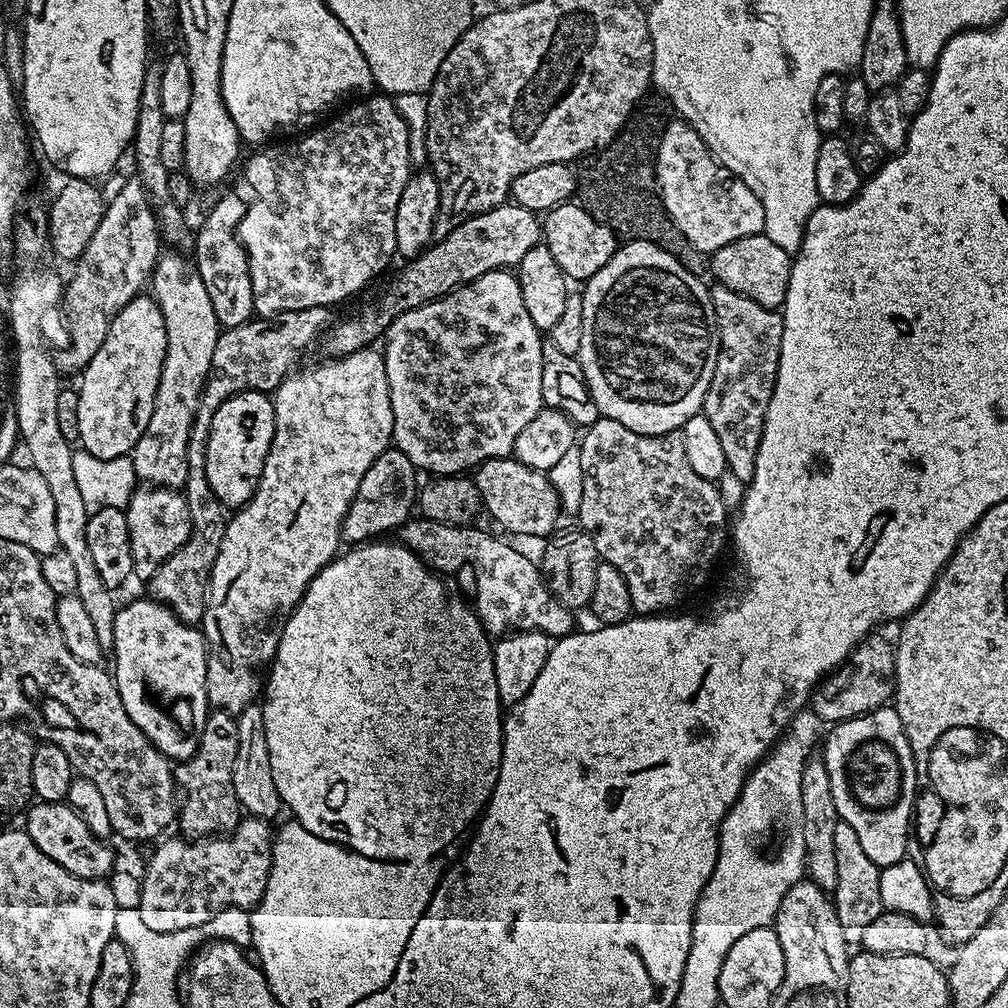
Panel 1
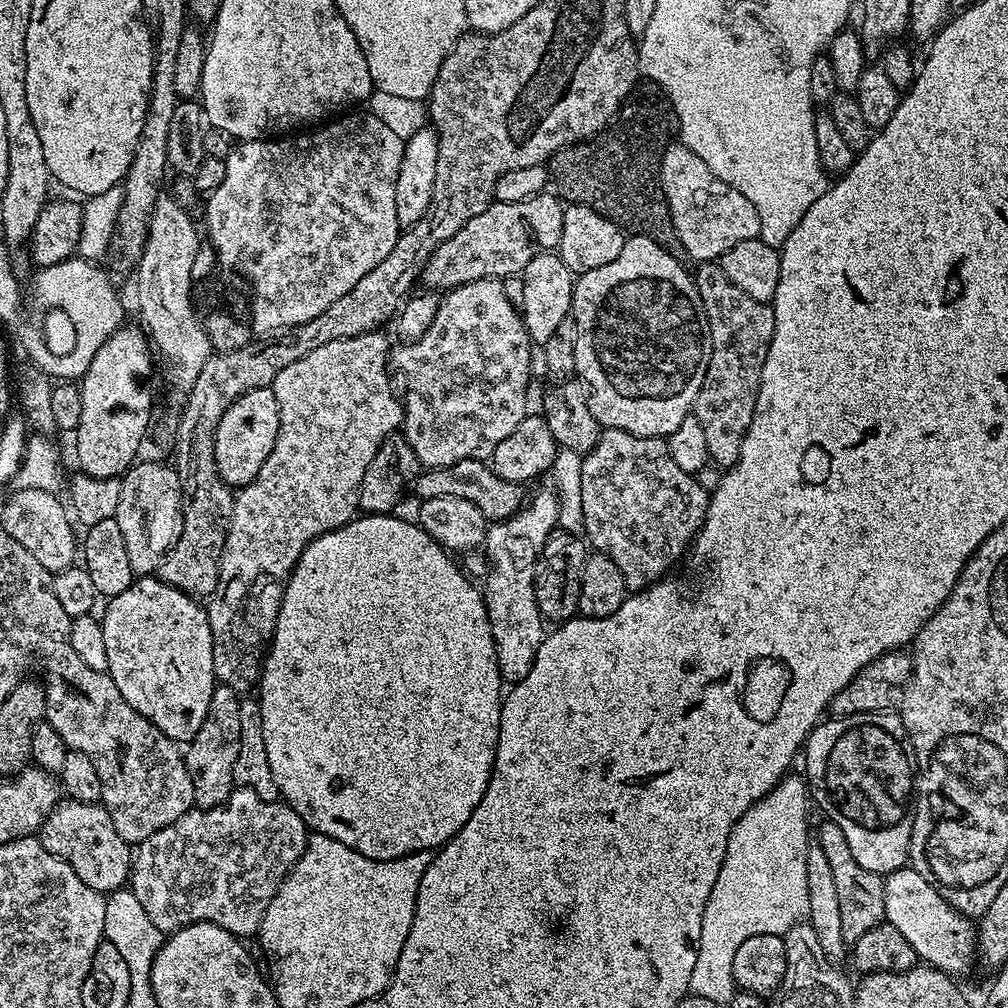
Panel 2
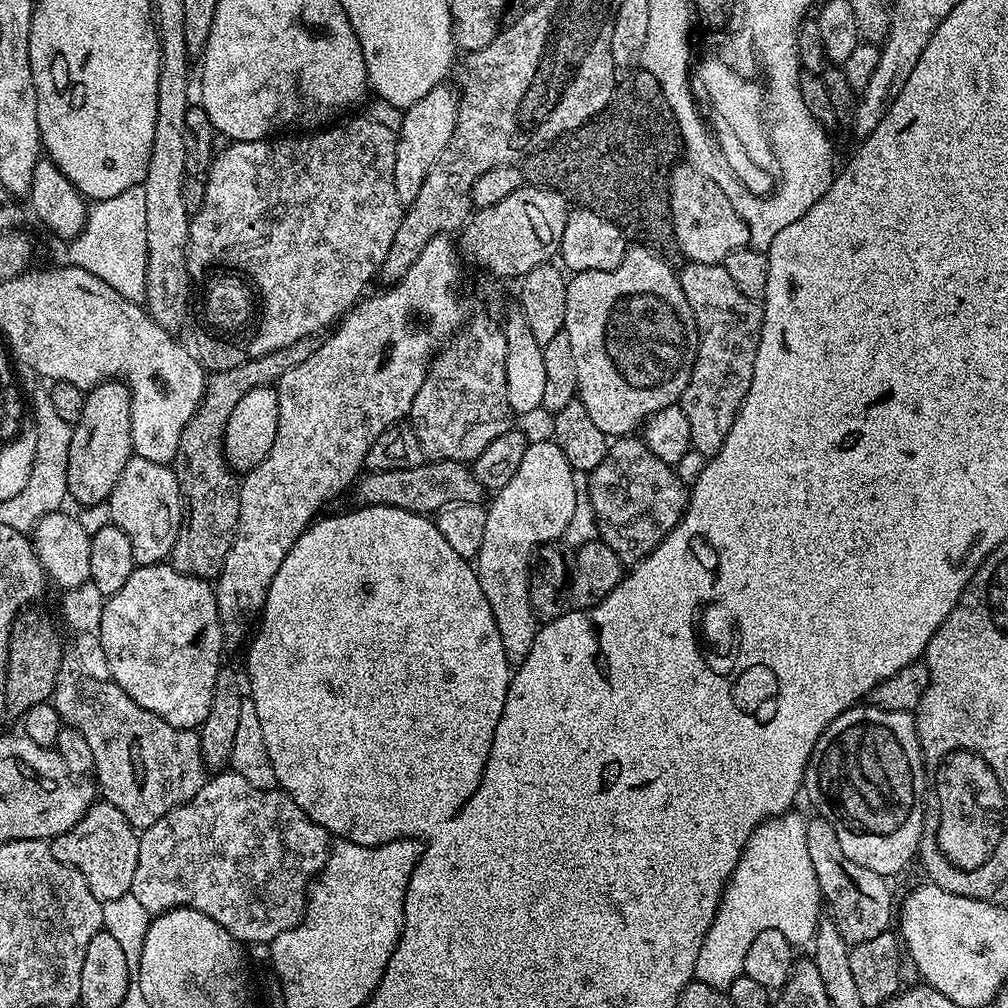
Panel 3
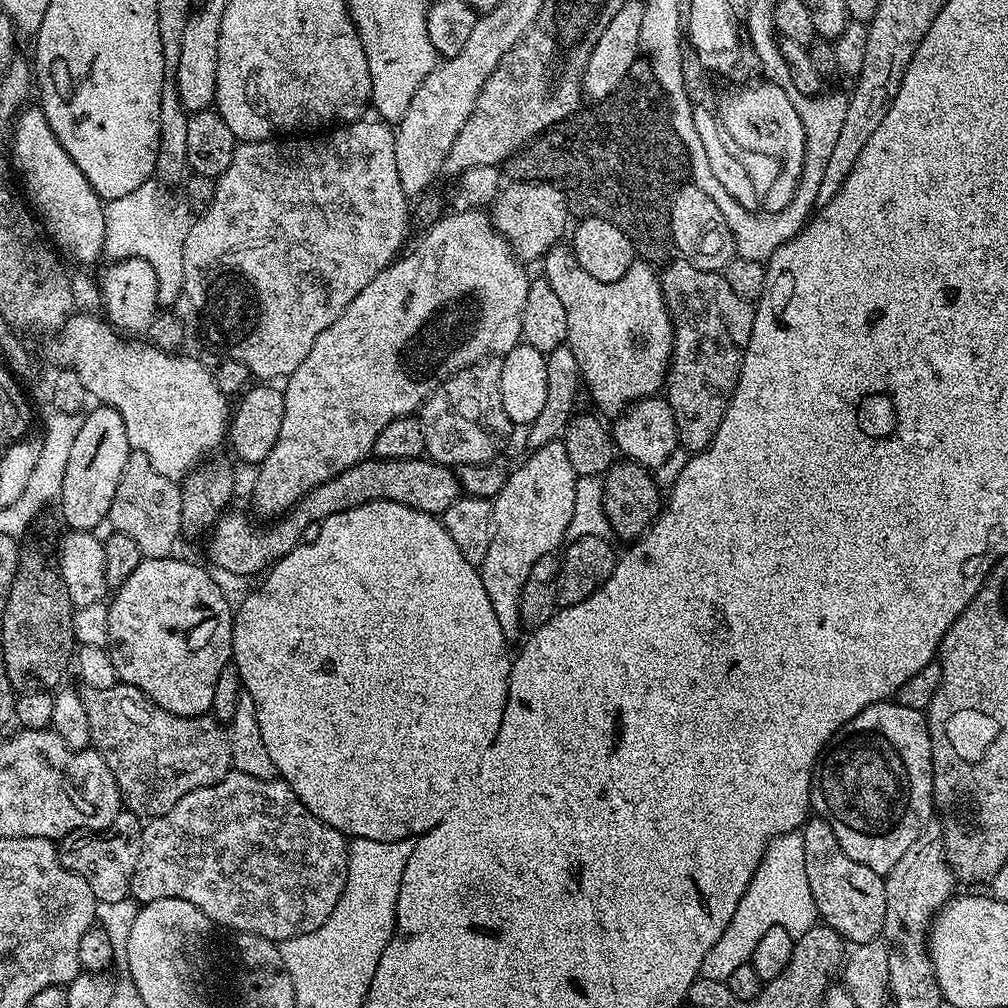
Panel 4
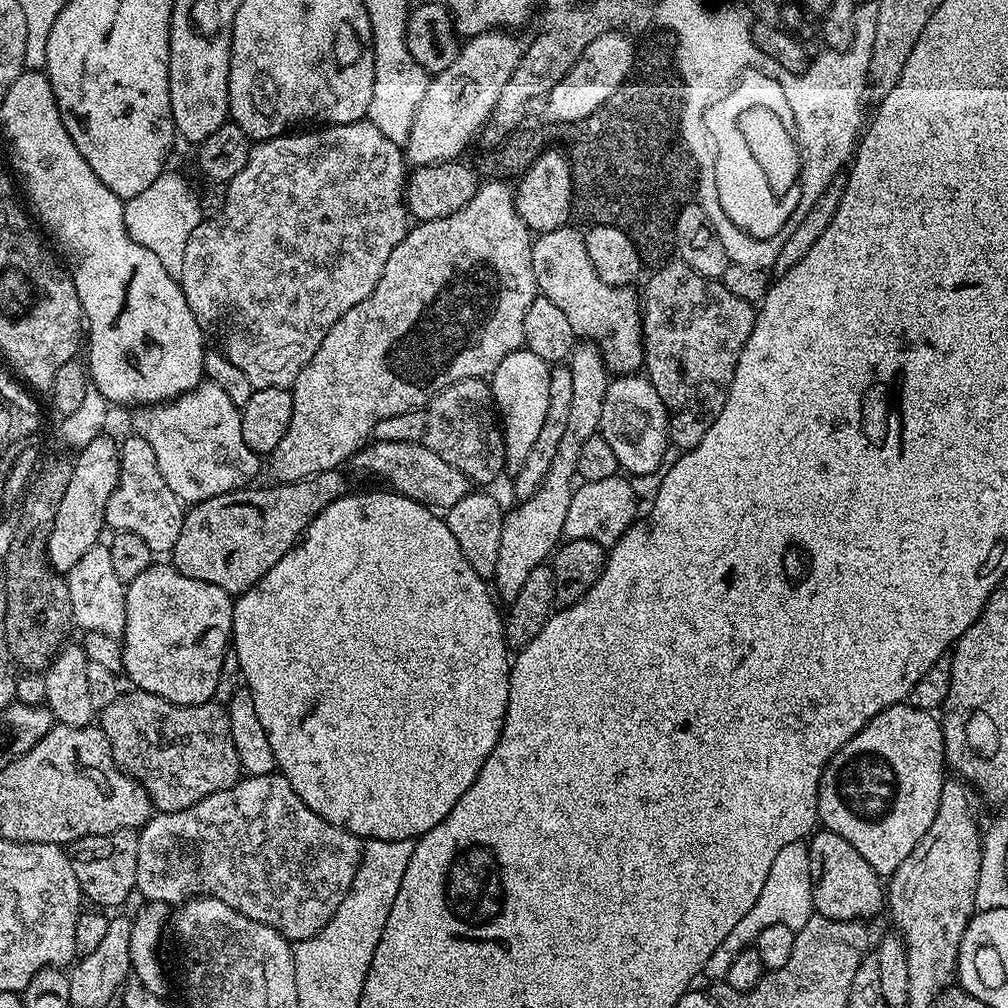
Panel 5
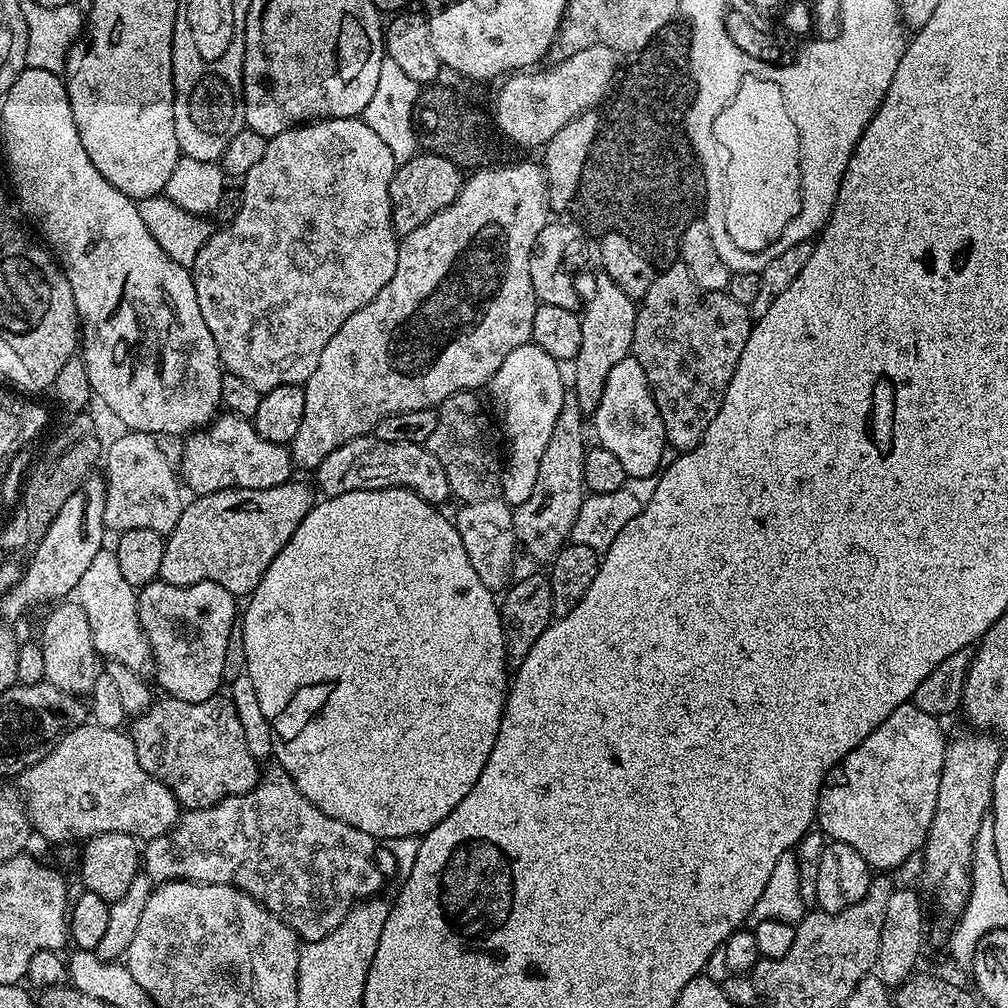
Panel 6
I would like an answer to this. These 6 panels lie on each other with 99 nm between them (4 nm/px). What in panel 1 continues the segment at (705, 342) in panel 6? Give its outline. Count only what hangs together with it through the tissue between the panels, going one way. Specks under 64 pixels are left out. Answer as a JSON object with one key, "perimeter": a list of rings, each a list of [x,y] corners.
{"perimeter":[[[725,284],[711,285],[710,302],[714,306],[720,349],[718,362],[714,362],[714,378],[710,382],[710,390],[706,390],[702,415],[710,418],[710,426],[714,426],[714,431],[718,434],[722,454],[726,454],[730,476],[741,482],[747,482],[754,478],[754,466],[758,458],[758,446],[762,442],[766,410],[778,378],[778,358],[782,354],[784,317],[777,309],[762,306],[730,290]]]}

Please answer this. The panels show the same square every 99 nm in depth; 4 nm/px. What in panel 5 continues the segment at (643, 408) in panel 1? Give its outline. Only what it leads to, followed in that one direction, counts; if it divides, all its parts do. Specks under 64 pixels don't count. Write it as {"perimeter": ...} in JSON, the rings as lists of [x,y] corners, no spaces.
{"perimeter":[[[572,227],[539,233],[532,241],[532,269],[539,295],[550,298],[566,314],[577,337],[600,349],[609,373],[639,373],[644,363],[641,297],[635,287],[610,286],[598,278],[584,249],[584,232]]]}

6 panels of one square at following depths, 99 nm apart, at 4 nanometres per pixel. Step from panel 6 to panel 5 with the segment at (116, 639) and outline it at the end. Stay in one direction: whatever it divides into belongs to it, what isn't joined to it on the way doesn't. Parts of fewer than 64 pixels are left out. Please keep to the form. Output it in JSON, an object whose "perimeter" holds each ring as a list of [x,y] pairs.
{"perimeter":[[[95,544],[74,567],[66,573],[68,589],[70,590],[70,606],[72,619],[77,629],[84,632],[97,632],[115,638],[123,637],[126,626],[126,598],[124,585],[114,574],[114,565],[110,559],[110,550],[105,546]]]}

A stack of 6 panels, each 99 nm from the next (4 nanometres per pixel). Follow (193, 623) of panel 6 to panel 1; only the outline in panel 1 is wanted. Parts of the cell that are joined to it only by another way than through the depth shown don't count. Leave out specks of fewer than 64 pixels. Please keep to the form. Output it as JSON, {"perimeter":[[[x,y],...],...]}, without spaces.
{"perimeter":[[[143,598],[132,600],[128,605],[117,607],[112,631],[110,656],[116,659],[114,679],[116,689],[130,714],[130,722],[146,734],[146,738],[163,756],[173,762],[188,760],[198,750],[202,738],[202,726],[210,711],[206,694],[206,666],[208,665],[208,645],[204,643],[204,633],[199,627],[182,622],[164,604],[157,600]]]}

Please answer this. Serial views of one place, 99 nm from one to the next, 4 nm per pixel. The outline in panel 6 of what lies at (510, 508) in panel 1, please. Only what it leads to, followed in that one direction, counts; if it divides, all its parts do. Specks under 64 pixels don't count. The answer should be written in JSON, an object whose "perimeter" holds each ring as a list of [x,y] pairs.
{"perimeter":[[[293,478],[266,490],[223,488],[189,499],[178,526],[167,533],[159,579],[174,586],[214,582],[237,598],[251,596],[270,562],[278,558],[302,518],[317,504],[317,493],[308,484]]]}

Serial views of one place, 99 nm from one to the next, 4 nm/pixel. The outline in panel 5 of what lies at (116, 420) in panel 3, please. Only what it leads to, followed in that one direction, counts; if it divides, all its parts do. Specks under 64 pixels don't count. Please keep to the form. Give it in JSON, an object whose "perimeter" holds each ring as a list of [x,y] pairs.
{"perimeter":[[[108,434],[94,438],[89,445],[81,447],[75,454],[76,464],[71,465],[70,486],[62,494],[62,506],[58,506],[58,518],[54,518],[54,530],[50,530],[48,560],[54,571],[61,574],[69,572],[96,544],[98,532],[105,525],[106,502],[118,486],[120,473],[120,444],[112,441]]]}

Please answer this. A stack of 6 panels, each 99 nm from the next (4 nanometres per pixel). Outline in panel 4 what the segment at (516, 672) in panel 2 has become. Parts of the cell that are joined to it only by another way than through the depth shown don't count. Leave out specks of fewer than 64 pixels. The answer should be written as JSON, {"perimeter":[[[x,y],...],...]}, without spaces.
{"perimeter":[[[563,439],[546,442],[546,446],[533,448],[527,454],[524,465],[509,471],[507,482],[492,500],[490,550],[486,550],[486,558],[478,565],[498,626],[502,626],[502,634],[510,642],[521,639],[520,595],[530,566],[538,558],[553,555],[565,543],[564,535],[574,515],[577,475],[574,466],[570,466],[570,458],[566,458]]]}

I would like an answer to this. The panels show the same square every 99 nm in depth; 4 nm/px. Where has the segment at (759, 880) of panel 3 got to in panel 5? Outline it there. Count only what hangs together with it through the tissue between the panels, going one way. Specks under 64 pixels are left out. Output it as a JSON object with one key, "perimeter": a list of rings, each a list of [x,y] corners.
{"perimeter":[[[804,840],[790,842],[790,846],[782,846],[778,858],[774,858],[774,866],[770,866],[770,874],[762,885],[762,894],[758,894],[758,902],[750,906],[750,914],[726,934],[722,946],[714,950],[714,954],[704,963],[703,975],[709,976],[709,981],[723,981],[726,970],[730,970],[730,962],[738,958],[743,948],[755,945],[758,934],[766,930],[766,926],[790,926],[798,930],[806,926],[806,922],[814,915],[812,906],[812,883],[810,882],[810,854]]]}

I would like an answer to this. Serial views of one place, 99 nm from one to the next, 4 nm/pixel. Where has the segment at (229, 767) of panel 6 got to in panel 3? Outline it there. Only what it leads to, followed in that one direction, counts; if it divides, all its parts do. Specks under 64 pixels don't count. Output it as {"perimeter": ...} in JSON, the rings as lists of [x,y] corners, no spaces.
{"perimeter":[[[75,654],[64,657],[56,683],[54,703],[61,721],[67,727],[78,730],[82,738],[90,742],[90,750],[94,750],[96,767],[94,780],[103,799],[118,806],[118,810],[126,814],[133,828],[143,830],[154,826],[158,818],[170,814],[170,810],[194,798],[194,794],[198,794],[198,790],[203,786],[206,779],[206,765],[202,758],[199,731],[170,726],[170,722],[158,718],[158,714],[150,714],[150,710],[138,706],[138,702],[134,702],[134,698],[130,698],[126,690],[122,690],[111,680],[90,678],[90,674],[82,670]]]}

